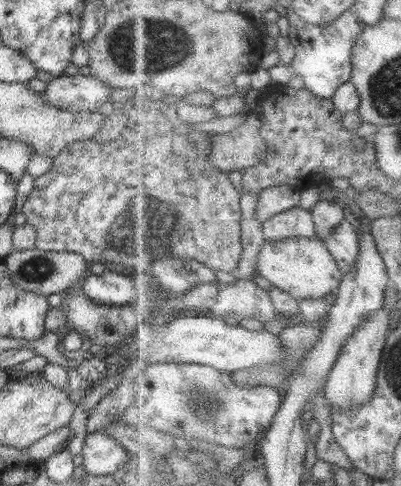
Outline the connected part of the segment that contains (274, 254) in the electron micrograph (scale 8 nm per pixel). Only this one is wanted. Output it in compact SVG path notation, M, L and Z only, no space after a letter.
M307 236L268 241L260 255L259 272L260 276L270 281L273 286L291 293L301 301L324 299L331 294L338 296L346 276L327 243L320 238Z

